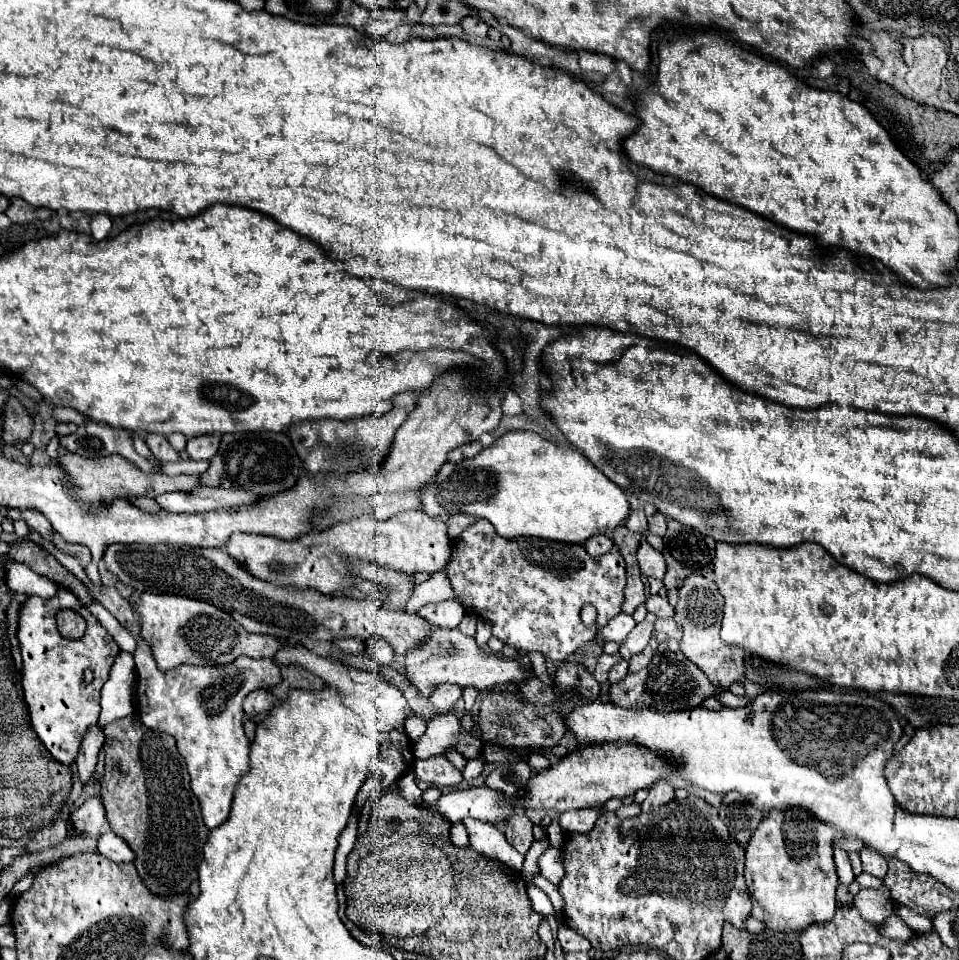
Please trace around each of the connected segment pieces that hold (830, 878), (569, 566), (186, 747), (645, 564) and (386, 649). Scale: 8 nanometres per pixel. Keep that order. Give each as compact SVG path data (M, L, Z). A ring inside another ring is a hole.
M790 809L786 813L772 811L752 833L746 845L746 867L744 877L748 893L752 899L752 917L758 917L766 929L774 933L802 933L814 923L826 923L836 911L836 887L838 877L832 859L832 843L836 839L836 829L814 821L808 813L800 809Z
M476 521L470 525L454 543L452 557L446 565L446 575L452 581L452 587L458 599L464 605L470 605L476 615L490 621L494 637L500 637L506 645L512 645L522 651L538 651L552 661L564 661L578 645L592 641L596 629L604 627L612 617L622 613L624 603L624 561L620 553L608 553L602 557L590 557L584 545L566 545L544 539L520 537L508 541L496 533L490 521ZM584 603L590 603L598 611L594 627L586 627L580 621L580 609Z
M138 639L134 651L136 663L137 714L150 729L164 731L176 739L178 753L188 765L192 791L200 801L204 823L208 829L222 825L232 809L234 789L242 775L250 769L250 741L244 733L242 701L254 689L272 689L282 683L282 673L272 659L238 657L224 667L180 665L160 673L148 645Z
M642 541L638 547L638 563L640 563L640 571L646 577L662 579L666 575L666 563L664 563L662 553L650 547L648 541Z
M370 637L366 641L366 649L362 653L364 657L370 657L374 663L380 663L380 665L390 665L392 657L394 657L394 651L390 649L390 645L386 645L386 641L382 641L380 637Z

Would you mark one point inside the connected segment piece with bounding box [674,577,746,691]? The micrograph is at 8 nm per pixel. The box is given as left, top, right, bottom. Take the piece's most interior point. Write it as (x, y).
(699, 612)

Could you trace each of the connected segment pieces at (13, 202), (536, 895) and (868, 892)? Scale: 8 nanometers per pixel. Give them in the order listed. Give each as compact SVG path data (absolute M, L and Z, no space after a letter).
M10 199L10 207L6 209L6 215L12 219L12 223L16 225L26 225L32 221L42 221L42 219L50 219L52 211L50 209L38 209L22 199Z
M530 885L530 887L528 887L528 895L530 895L530 901L532 901L532 909L534 909L534 911L538 911L538 913L544 915L544 917L548 917L548 915L554 913L554 907L552 907L550 899L548 899L538 887Z
M886 885L878 889L860 889L858 895L854 895L854 905L870 923L882 923L894 911L894 899Z

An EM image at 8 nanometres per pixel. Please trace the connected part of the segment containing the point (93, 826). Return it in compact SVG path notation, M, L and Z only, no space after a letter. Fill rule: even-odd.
M98 795L84 801L84 805L70 815L67 829L70 831L75 828L78 835L90 835L90 837L100 837L108 829L104 807Z

